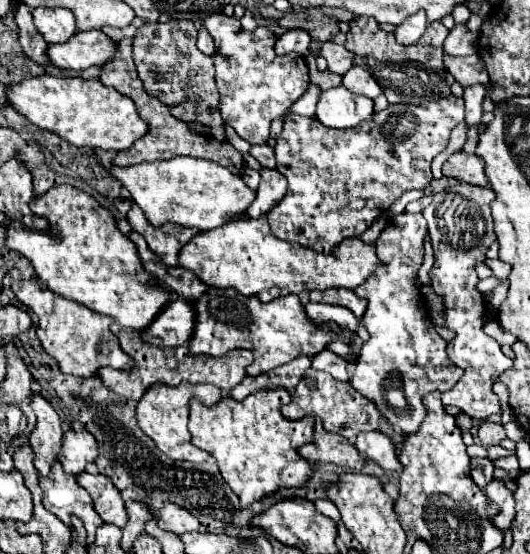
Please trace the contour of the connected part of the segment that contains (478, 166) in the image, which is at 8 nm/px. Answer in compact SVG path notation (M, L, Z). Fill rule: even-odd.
M462 151L450 155L450 159L444 163L442 173L446 177L456 177L472 185L488 185L488 179L484 175L484 161L476 155L466 155Z

